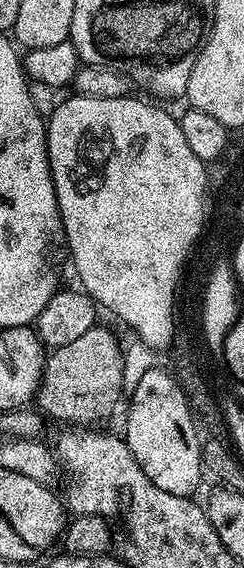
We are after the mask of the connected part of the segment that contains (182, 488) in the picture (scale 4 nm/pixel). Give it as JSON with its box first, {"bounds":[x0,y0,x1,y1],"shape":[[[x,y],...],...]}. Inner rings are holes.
{"bounds":[123,365,203,496],"shape":[[[155,365],[150,371],[143,373],[143,377],[139,379],[139,385],[135,385],[128,399],[129,412],[125,415],[123,438],[131,449],[135,461],[139,461],[143,473],[155,485],[159,485],[159,489],[165,490],[166,493],[192,496],[193,490],[201,483],[203,439],[202,436],[197,436],[198,420],[193,418],[190,412],[185,411],[184,393],[176,378],[172,374],[169,376],[161,365]]]}

